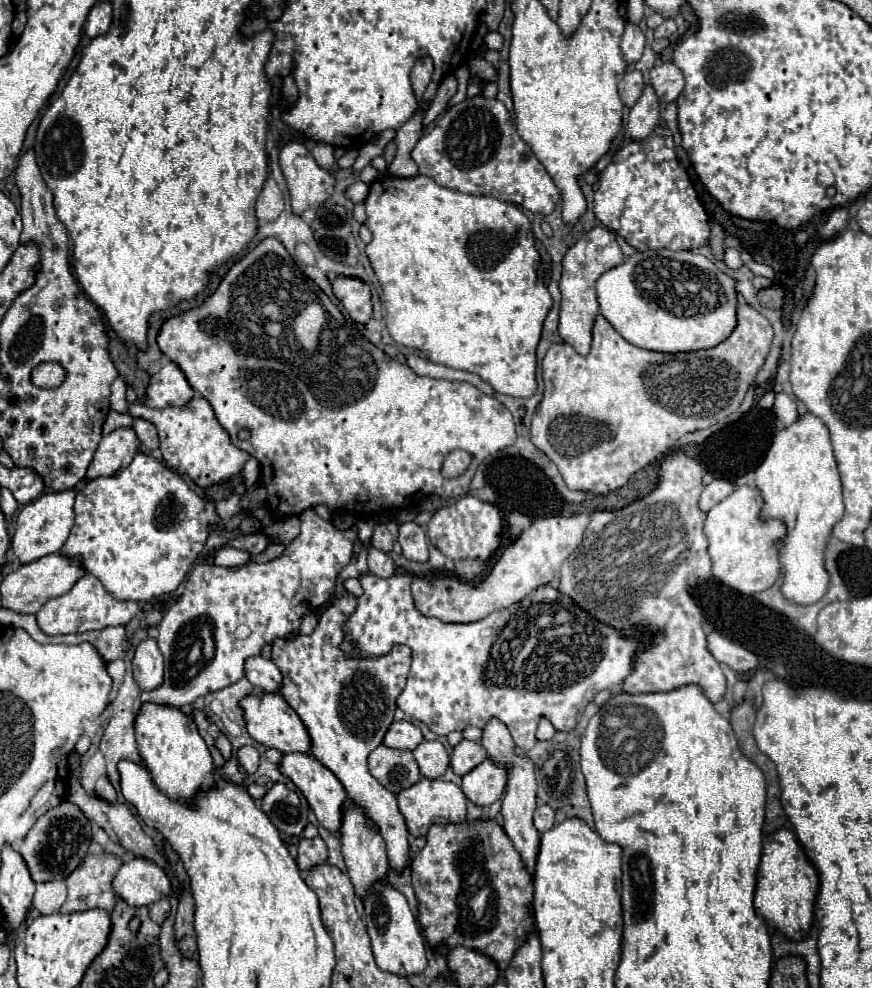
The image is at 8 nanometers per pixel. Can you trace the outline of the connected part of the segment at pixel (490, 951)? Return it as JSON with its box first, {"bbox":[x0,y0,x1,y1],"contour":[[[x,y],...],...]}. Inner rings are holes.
{"bbox":[411,820,533,972],"contour":[[[463,820],[463,822],[457,822],[457,824],[435,824],[431,826],[431,830],[427,832],[427,844],[413,856],[413,862],[411,862],[411,882],[413,882],[413,890],[417,894],[417,900],[419,900],[419,922],[423,926],[423,932],[425,932],[425,938],[427,938],[427,944],[431,946],[465,946],[465,948],[473,948],[473,950],[481,950],[483,954],[487,954],[489,958],[493,958],[499,966],[499,970],[503,972],[511,958],[513,958],[513,952],[523,944],[525,936],[533,930],[533,924],[531,924],[531,914],[529,914],[529,902],[533,900],[533,878],[529,876],[529,872],[525,870],[523,866],[523,860],[519,860],[519,852],[513,848],[511,840],[507,838],[505,830],[495,822],[495,820]]]}

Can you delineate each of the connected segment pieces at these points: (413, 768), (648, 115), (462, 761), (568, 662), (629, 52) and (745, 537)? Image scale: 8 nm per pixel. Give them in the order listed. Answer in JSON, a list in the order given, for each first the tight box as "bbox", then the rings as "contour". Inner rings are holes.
[{"bbox":[369,744,421,794],"contour":[[[383,744],[369,754],[369,772],[393,794],[411,788],[421,778],[419,766],[409,750],[395,750]]]},{"bbox":[627,86,659,140],"contour":[[[647,86],[643,90],[641,98],[637,100],[637,104],[629,112],[627,132],[629,132],[631,140],[647,138],[647,134],[651,134],[651,130],[657,126],[657,122],[659,122],[659,100],[655,96],[655,90],[651,86]]]},{"bbox":[451,738,487,776],"contour":[[[463,738],[451,752],[451,768],[455,770],[455,774],[465,776],[475,766],[479,766],[485,760],[485,756],[487,756],[487,752],[483,750],[483,746],[479,742],[471,742],[471,740]]]},{"bbox":[339,574,643,750],"contour":[[[365,574],[361,578],[363,596],[357,598],[355,612],[343,622],[345,638],[339,648],[351,658],[377,658],[381,656],[381,650],[391,650],[395,644],[409,646],[413,664],[407,686],[397,698],[397,706],[405,714],[429,724],[439,736],[447,736],[453,730],[465,730],[467,726],[483,728],[489,718],[499,718],[509,726],[513,742],[519,748],[529,750],[537,742],[535,730],[541,716],[547,716],[557,730],[573,730],[579,722],[579,714],[583,714],[597,692],[621,688],[623,680],[633,670],[633,656],[643,640],[643,634],[623,638],[621,632],[593,620],[569,596],[563,596],[551,586],[541,586],[525,600],[491,612],[483,620],[447,624],[439,618],[429,618],[415,608],[411,582],[413,574],[391,578]]]},{"bbox":[621,22,645,64],"contour":[[[627,22],[625,26],[625,34],[621,38],[621,52],[627,64],[635,64],[641,60],[643,56],[643,48],[645,48],[645,34],[637,24]]]},{"bbox":[703,486,785,596],"contour":[[[741,486],[707,512],[707,520],[703,526],[703,532],[709,540],[713,576],[725,586],[747,596],[771,588],[781,572],[777,558],[779,546],[775,546],[775,542],[785,536],[785,526],[779,520],[763,520],[761,506],[763,498],[759,490]]]}]

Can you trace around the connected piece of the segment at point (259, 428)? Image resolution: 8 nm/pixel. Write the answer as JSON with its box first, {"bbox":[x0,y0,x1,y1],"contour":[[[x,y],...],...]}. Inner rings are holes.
{"bbox":[157,238,515,516],"contour":[[[265,238],[225,274],[213,296],[199,308],[169,318],[161,326],[157,342],[161,352],[183,370],[193,390],[213,406],[219,424],[231,440],[239,440],[237,432],[249,426],[249,442],[233,444],[259,460],[261,484],[267,488],[267,506],[277,516],[301,514],[319,504],[325,504],[331,512],[343,508],[357,516],[373,516],[381,508],[411,508],[431,494],[459,498],[469,492],[479,462],[515,442],[513,416],[497,398],[483,394],[469,382],[417,376],[407,364],[397,364],[397,360],[389,358],[347,324],[335,304],[333,332],[325,326],[319,348],[313,354],[305,354],[289,322],[269,320],[255,312],[255,304],[271,304],[271,294],[287,294],[289,302],[301,302],[301,306],[319,300],[331,314],[331,300],[303,274],[285,246],[275,238]],[[289,394],[301,396],[307,402],[291,410],[285,402]],[[457,448],[471,452],[475,460],[463,476],[447,480],[441,476],[441,464]]]}

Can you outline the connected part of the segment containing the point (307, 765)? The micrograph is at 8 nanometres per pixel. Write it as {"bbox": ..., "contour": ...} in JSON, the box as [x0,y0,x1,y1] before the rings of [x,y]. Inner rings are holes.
{"bbox":[279,754,347,832],"contour":[[[285,754],[283,762],[279,764],[279,770],[289,776],[293,780],[293,784],[303,792],[303,796],[307,798],[311,810],[315,812],[317,820],[321,826],[325,826],[331,832],[339,832],[341,828],[341,820],[343,820],[343,804],[347,800],[347,792],[343,788],[343,784],[335,778],[335,774],[325,768],[315,756],[307,756],[307,754]]]}

